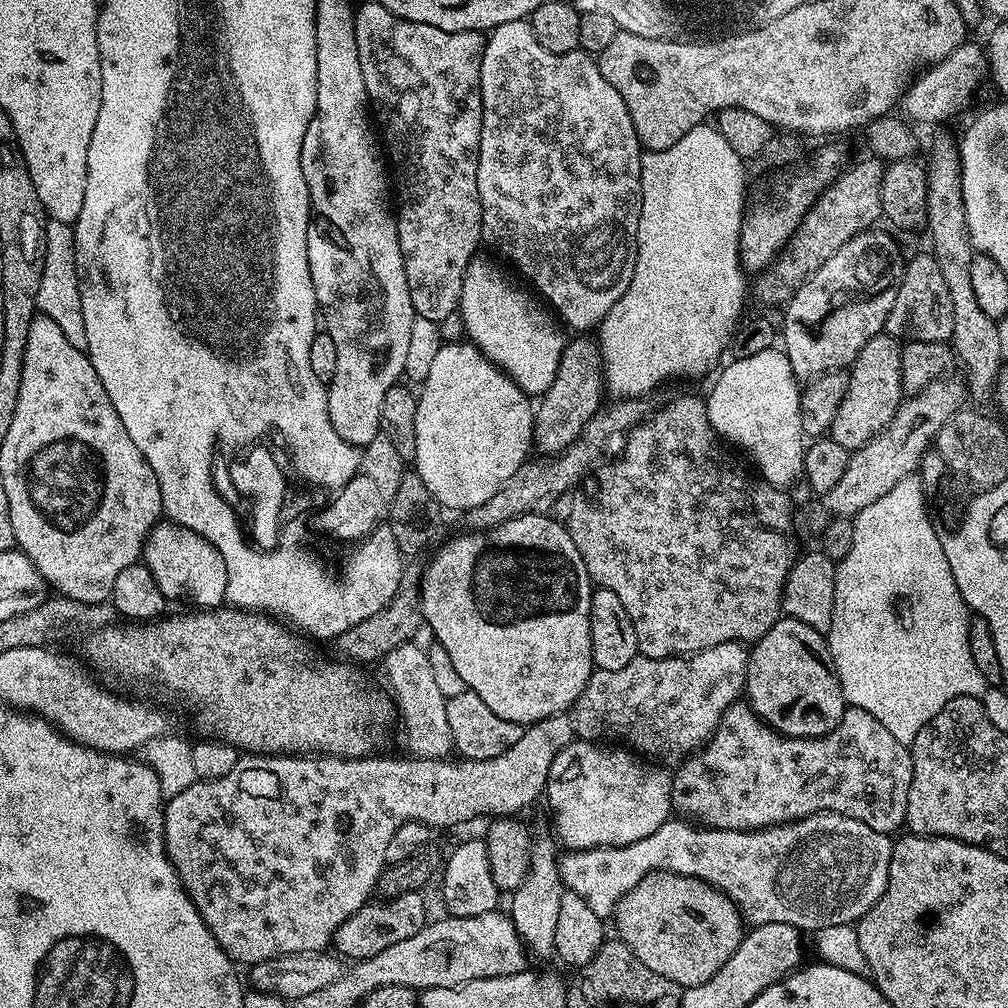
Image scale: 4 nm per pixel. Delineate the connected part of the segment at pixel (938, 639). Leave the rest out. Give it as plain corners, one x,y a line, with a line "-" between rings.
915,475
907,476
906,479
898,482
888,494
882,494
878,502
870,502
852,520
854,530
854,544
850,546
850,552
846,558
836,564
836,589
834,590
834,618
830,630
826,634
828,649
832,655
832,665
838,674
838,682
844,691
844,699
851,707
866,710
866,714
874,714
898,742
911,746
918,730
946,706
959,696
983,697
984,691
989,684
986,678
982,678
978,666
974,666
974,657
970,654
970,626
968,617
970,609
968,603
962,598
958,590
958,582
954,582
954,574
950,574
950,562
946,562
946,554
942,554
942,542
938,542
938,534
935,526
932,525
932,518
924,498
924,485
920,483

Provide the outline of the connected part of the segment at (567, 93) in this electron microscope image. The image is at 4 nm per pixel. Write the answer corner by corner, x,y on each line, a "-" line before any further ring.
528,20
506,22
487,33
482,54
480,93
482,94
482,138
478,154
478,198
482,202
483,243
497,248
502,255
509,256
520,267
521,274
525,276
523,279
551,305
555,315
569,329
577,328
575,330
577,333
587,333
595,329
606,313
616,305
618,298
626,294
630,286
630,278
634,278
638,218
642,206
642,182
640,181
642,145
634,130
630,110
626,110
626,102
622,102
622,94
618,94
618,90
614,90
614,86
610,86
606,78
602,78
599,63
589,53
577,50
566,54
554,54
546,50
546,46
538,42

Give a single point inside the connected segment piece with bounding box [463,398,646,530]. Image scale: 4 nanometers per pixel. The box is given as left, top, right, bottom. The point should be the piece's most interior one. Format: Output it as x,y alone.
534,488

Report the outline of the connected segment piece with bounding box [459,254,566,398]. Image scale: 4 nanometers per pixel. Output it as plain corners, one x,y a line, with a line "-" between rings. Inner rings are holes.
477,254
466,266
466,274
462,278
459,312
464,323
464,335
477,350
491,364
502,369
529,398
539,398
550,390
554,374
558,374
558,362
562,362
566,343
565,329
561,321
523,283
520,284
515,284
494,261

